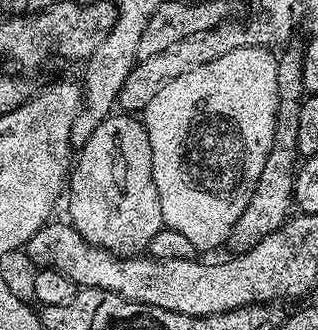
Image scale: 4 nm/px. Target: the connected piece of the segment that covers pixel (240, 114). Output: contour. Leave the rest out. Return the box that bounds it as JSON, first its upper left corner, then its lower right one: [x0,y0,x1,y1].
[141,48,277,251]

